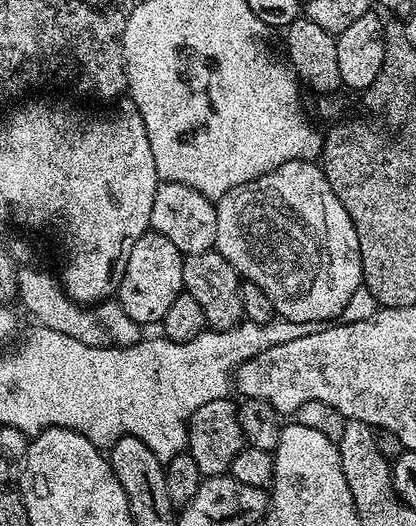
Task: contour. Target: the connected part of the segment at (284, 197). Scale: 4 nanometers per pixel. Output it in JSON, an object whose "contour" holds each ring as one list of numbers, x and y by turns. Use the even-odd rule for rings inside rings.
{"contour":[[296,160,295,162,283,162,275,170,247,182,243,186,233,188,227,194,223,194,220,200,216,201,217,205,217,243,215,250,235,266,238,276,246,281,254,283,267,294,274,304,275,313,282,320,291,322,333,322,340,317,341,312,351,301,351,296,355,290,363,284,361,278,361,255,359,254,359,238,355,234,355,226,343,210,343,202,335,198,335,190,331,190,331,182,327,182,325,171,321,169,320,163,311,160]]}

